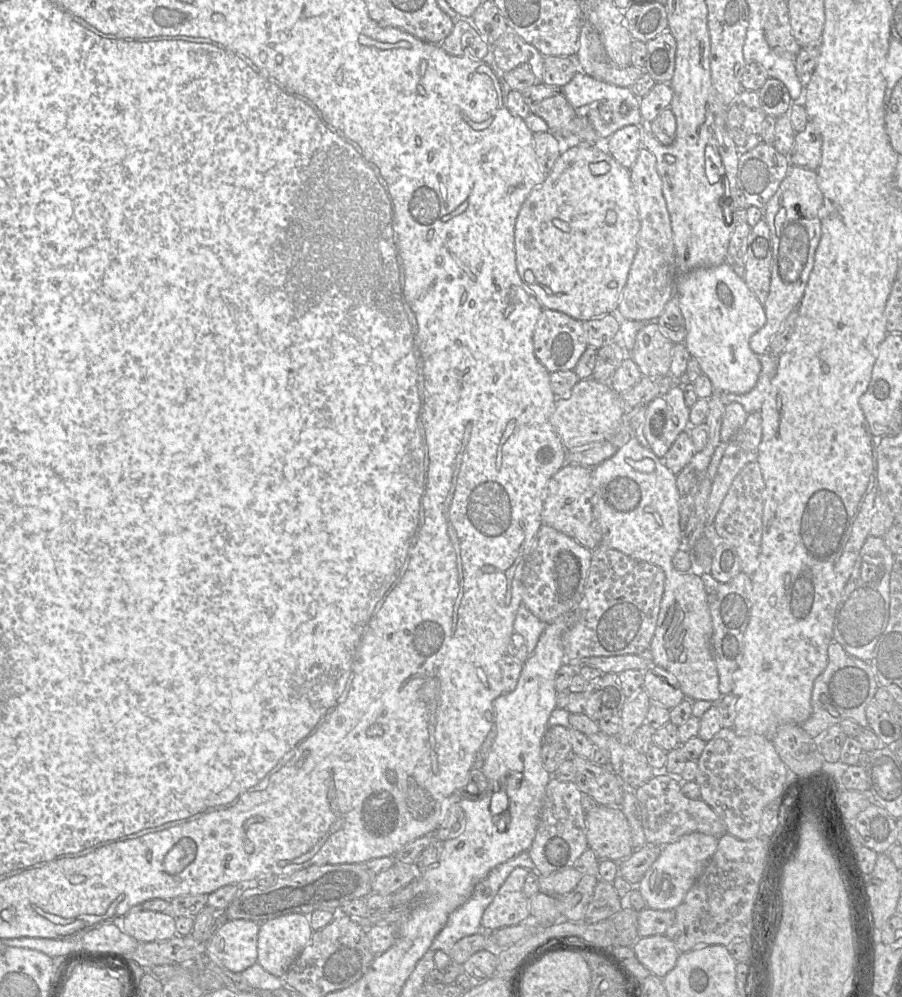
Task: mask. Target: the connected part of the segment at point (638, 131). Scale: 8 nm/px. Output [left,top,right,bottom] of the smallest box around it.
[603,125,643,169]

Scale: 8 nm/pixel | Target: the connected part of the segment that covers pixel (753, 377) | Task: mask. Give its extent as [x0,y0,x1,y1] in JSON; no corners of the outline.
[675,262,766,393]

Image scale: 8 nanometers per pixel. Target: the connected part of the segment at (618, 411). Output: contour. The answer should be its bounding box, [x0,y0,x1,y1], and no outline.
[550,378,626,451]

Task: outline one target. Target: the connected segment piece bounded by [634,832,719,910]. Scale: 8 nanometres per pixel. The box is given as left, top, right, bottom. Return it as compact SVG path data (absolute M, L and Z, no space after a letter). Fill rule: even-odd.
M693 832L681 836L662 847L660 855L645 873L637 886L647 908L656 910L675 910L687 892L702 875L717 849L719 837Z

